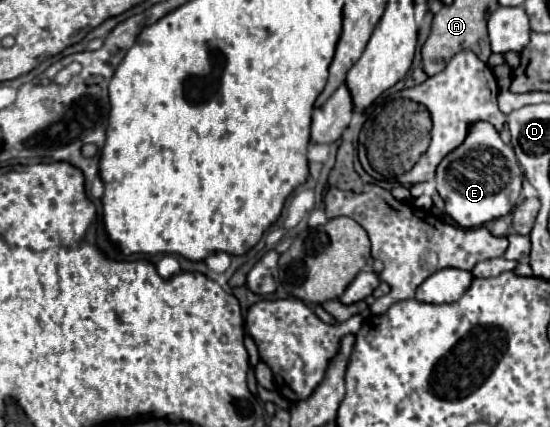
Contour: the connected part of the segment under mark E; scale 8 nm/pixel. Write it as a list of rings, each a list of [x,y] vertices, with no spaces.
[[[478,122],[470,126],[464,144],[440,162],[436,170],[436,184],[446,202],[448,216],[464,228],[476,228],[512,212],[522,192],[522,170],[514,150],[500,140],[494,126]]]

